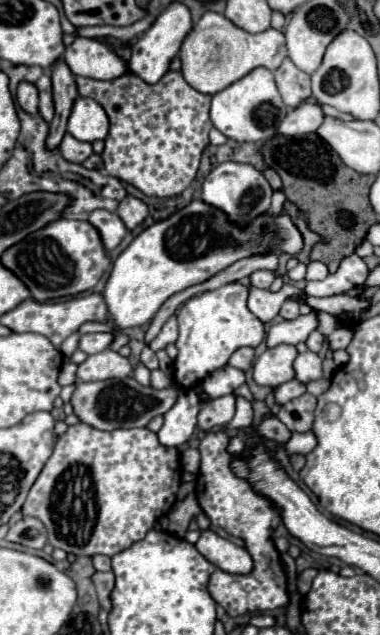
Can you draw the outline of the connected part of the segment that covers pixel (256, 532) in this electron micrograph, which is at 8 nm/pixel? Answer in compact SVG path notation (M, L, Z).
M209 431L199 445L201 451L201 469L197 473L197 501L203 513L209 517L213 527L225 529L229 535L245 539L247 551L253 555L255 569L249 575L229 575L216 569L209 579L209 593L231 617L249 615L255 611L273 611L289 603L287 577L279 553L271 541L273 529L281 523L279 509L271 503L269 497L255 491L251 483L243 477L237 477L231 469L233 455L227 451L229 435L225 431Z

